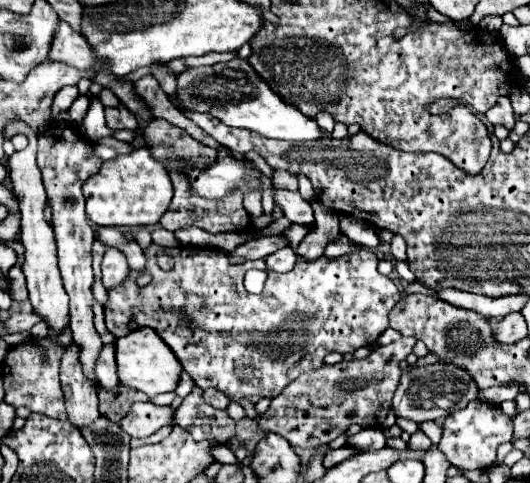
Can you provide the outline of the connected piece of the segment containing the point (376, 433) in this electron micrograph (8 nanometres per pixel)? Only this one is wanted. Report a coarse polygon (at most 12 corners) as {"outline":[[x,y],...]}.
{"outline":[[377,427],[350,436],[346,445],[360,452],[379,450],[386,439]]}

